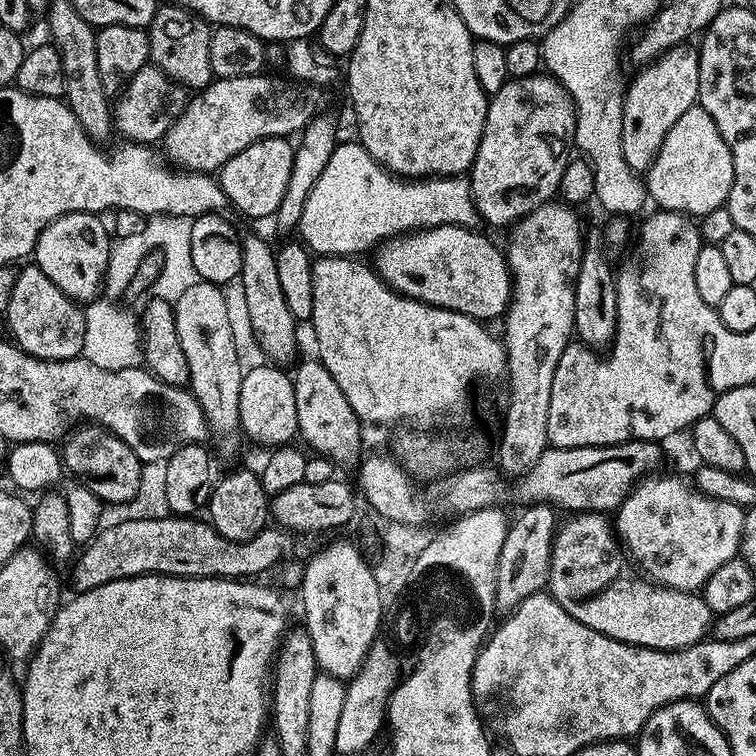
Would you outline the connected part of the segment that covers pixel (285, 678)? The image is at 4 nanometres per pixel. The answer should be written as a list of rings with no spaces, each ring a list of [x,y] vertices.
[[[289,629],[279,647],[272,672],[274,678],[274,722],[276,732],[286,751],[300,753],[308,744],[310,691],[318,675],[318,665],[314,654],[312,636],[307,629]]]

